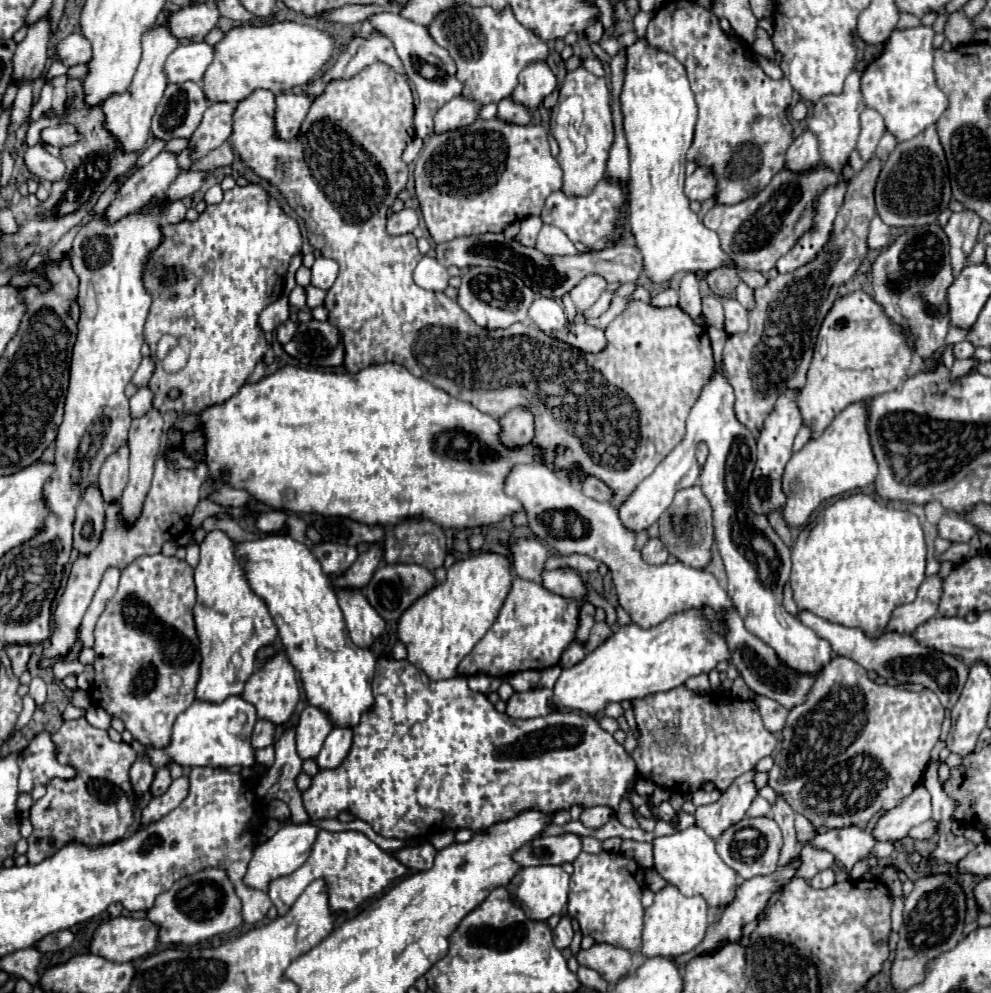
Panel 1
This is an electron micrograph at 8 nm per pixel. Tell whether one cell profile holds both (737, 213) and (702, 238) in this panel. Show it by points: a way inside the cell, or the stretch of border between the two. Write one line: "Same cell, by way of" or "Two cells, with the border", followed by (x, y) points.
Two cells, with the border (701, 216), (704, 226), (718, 234), (721, 247), (732, 255), (733, 262), (731, 266), (718, 268), (706, 274)

